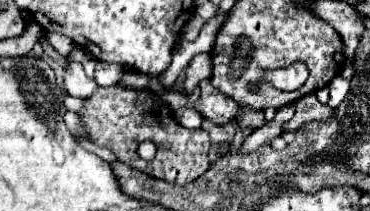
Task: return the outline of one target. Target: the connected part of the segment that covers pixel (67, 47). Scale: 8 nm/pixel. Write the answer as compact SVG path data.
M50 32L46 38L48 38L48 42L54 46L54 50L56 50L58 54L62 54L62 56L68 56L68 54L76 48L74 40L68 38L68 36L64 36L64 34L60 34L60 32Z

